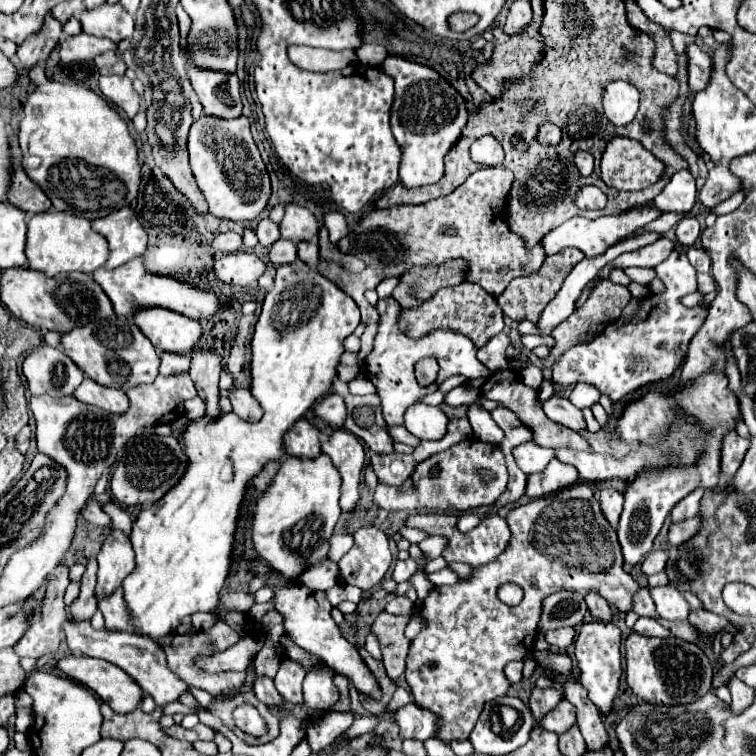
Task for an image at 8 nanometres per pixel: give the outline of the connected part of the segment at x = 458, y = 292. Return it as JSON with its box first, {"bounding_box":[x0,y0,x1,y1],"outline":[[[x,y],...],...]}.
{"bounding_box":[399,283,505,347],"outline":[[[461,283],[457,287],[439,289],[435,293],[435,297],[431,297],[417,309],[405,309],[401,313],[399,327],[411,337],[423,337],[423,333],[429,333],[435,327],[455,329],[455,331],[461,331],[463,335],[471,337],[477,347],[483,347],[493,335],[503,331],[505,323],[503,323],[503,311],[497,305],[495,297],[491,297],[487,291],[483,291],[475,283]]]}

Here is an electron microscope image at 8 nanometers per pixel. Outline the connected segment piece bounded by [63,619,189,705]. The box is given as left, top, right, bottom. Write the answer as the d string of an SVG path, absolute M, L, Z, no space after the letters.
M67 619L63 623L65 631L65 641L73 655L87 655L87 657L97 657L103 661L109 661L117 667L121 667L127 675L135 677L139 685L143 685L143 691L149 693L157 705L167 705L173 701L179 701L181 695L189 693L189 687L183 679L179 679L165 661L165 653L155 641L147 641L143 637L135 637L135 633L127 631L109 631L109 629L93 629L89 621L73 621Z

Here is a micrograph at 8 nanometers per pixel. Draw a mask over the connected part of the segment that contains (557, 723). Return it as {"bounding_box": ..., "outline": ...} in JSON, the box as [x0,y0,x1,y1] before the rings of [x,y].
{"bounding_box":[539,699,575,733],"outline":[[[561,699],[559,705],[551,709],[547,715],[543,715],[539,721],[543,729],[553,733],[563,733],[563,729],[571,729],[573,723],[575,723],[575,707],[567,699]]]}

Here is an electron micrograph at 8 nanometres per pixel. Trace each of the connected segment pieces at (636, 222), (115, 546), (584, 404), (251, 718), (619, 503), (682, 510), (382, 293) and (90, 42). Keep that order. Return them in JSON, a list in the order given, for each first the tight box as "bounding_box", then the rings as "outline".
[{"bounding_box":[541,205,663,257],"outline":[[[653,205],[653,207],[635,207],[631,211],[625,211],[621,215],[611,215],[611,217],[599,217],[599,219],[583,219],[583,217],[573,217],[569,221],[565,221],[563,225],[559,225],[557,229],[553,229],[541,243],[543,243],[543,251],[545,257],[559,253],[565,247],[577,247],[585,253],[585,257],[597,257],[603,255],[609,247],[613,247],[617,241],[625,239],[627,235],[635,233],[637,229],[649,225],[653,219],[657,219],[659,215],[663,215],[663,211]]]},{"bounding_box":[97,529,135,599],"outline":[[[111,529],[103,541],[101,551],[97,553],[97,561],[99,561],[97,595],[101,599],[103,595],[121,587],[123,579],[135,567],[135,555],[129,537],[119,529]]]},{"bounding_box":[569,385,599,409],"outline":[[[575,385],[569,399],[579,409],[591,409],[599,401],[599,393],[595,393],[595,389],[589,389],[589,385]]]},{"bounding_box":[233,705,267,737],"outline":[[[241,705],[241,707],[237,707],[233,715],[235,715],[237,727],[243,729],[245,733],[253,735],[253,737],[261,737],[261,735],[267,731],[265,721],[263,721],[261,715],[257,713],[257,709],[251,707],[251,705]]]},{"bounding_box":[599,487,623,527],"outline":[[[607,487],[607,489],[601,489],[599,501],[601,501],[601,509],[603,509],[607,521],[611,523],[611,527],[615,527],[619,521],[621,509],[623,509],[623,493],[613,487]]]},{"bounding_box":[671,487,703,521],"outline":[[[697,487],[693,489],[687,497],[683,497],[675,509],[671,509],[671,521],[681,521],[681,519],[687,519],[687,517],[695,517],[699,513],[699,501],[703,497],[703,489]]]},{"bounding_box":[376,277,399,298],"outline":[[[391,277],[384,279],[376,287],[379,298],[385,298],[392,296],[393,289],[398,285],[399,278]]]},{"bounding_box":[61,33,117,63],"outline":[[[79,33],[75,37],[67,37],[61,43],[61,59],[63,59],[63,63],[85,61],[85,59],[93,59],[109,49],[117,49],[117,45],[111,39],[105,39],[105,37],[97,39],[87,33]]]}]

